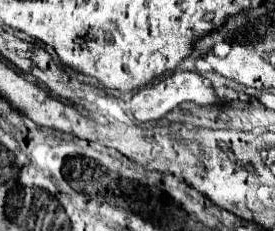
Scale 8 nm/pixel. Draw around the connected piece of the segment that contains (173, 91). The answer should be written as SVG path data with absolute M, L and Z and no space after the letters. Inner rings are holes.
M174 71L168 77L162 77L150 85L146 85L138 93L134 93L134 97L130 99L130 111L136 117L136 121L140 121L140 123L160 121L166 117L168 111L172 111L176 105L180 105L184 101L192 101L192 103L200 103L200 105L214 103L216 95L214 95L210 81L206 81L202 75L198 75L194 71Z

